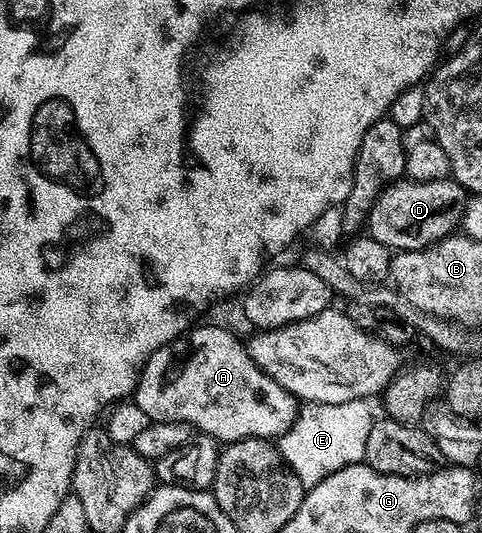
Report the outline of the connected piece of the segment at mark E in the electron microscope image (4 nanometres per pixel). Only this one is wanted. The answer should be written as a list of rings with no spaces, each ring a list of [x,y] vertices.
[[[363,399],[343,401],[339,405],[330,403],[305,403],[297,412],[294,423],[286,432],[279,436],[279,452],[285,466],[293,472],[302,487],[308,489],[319,485],[319,481],[326,479],[331,473],[343,469],[347,465],[355,465],[364,460],[367,435],[371,432],[374,421]]]

